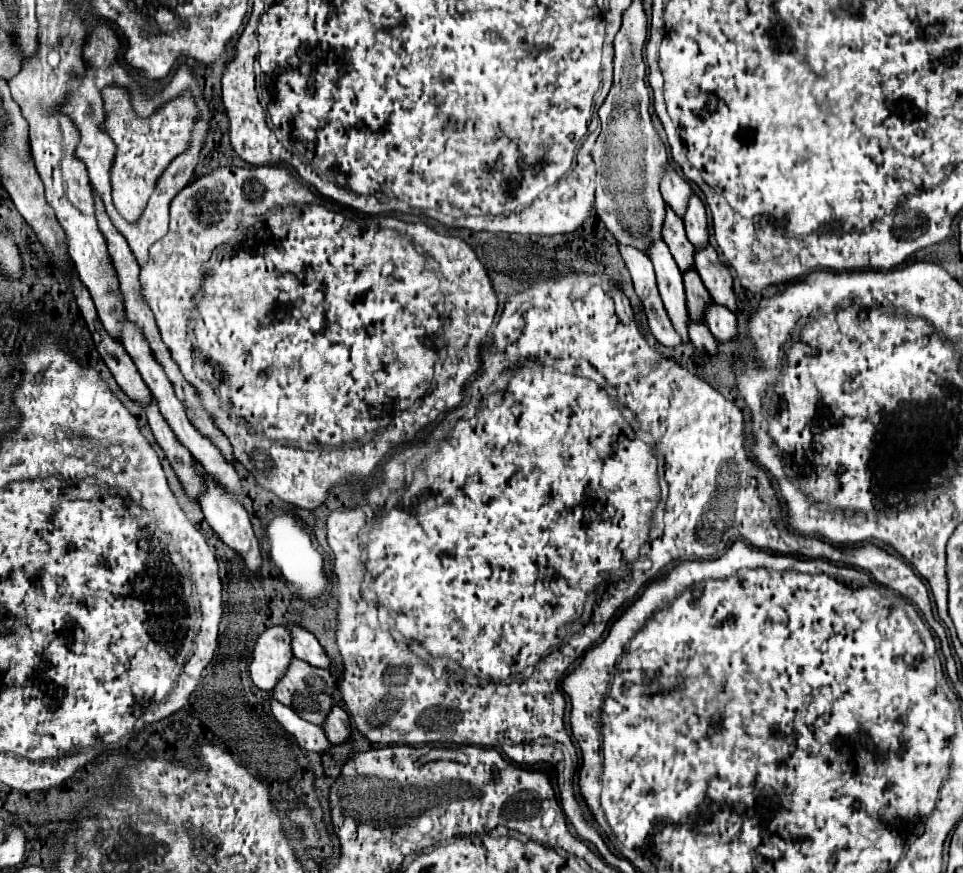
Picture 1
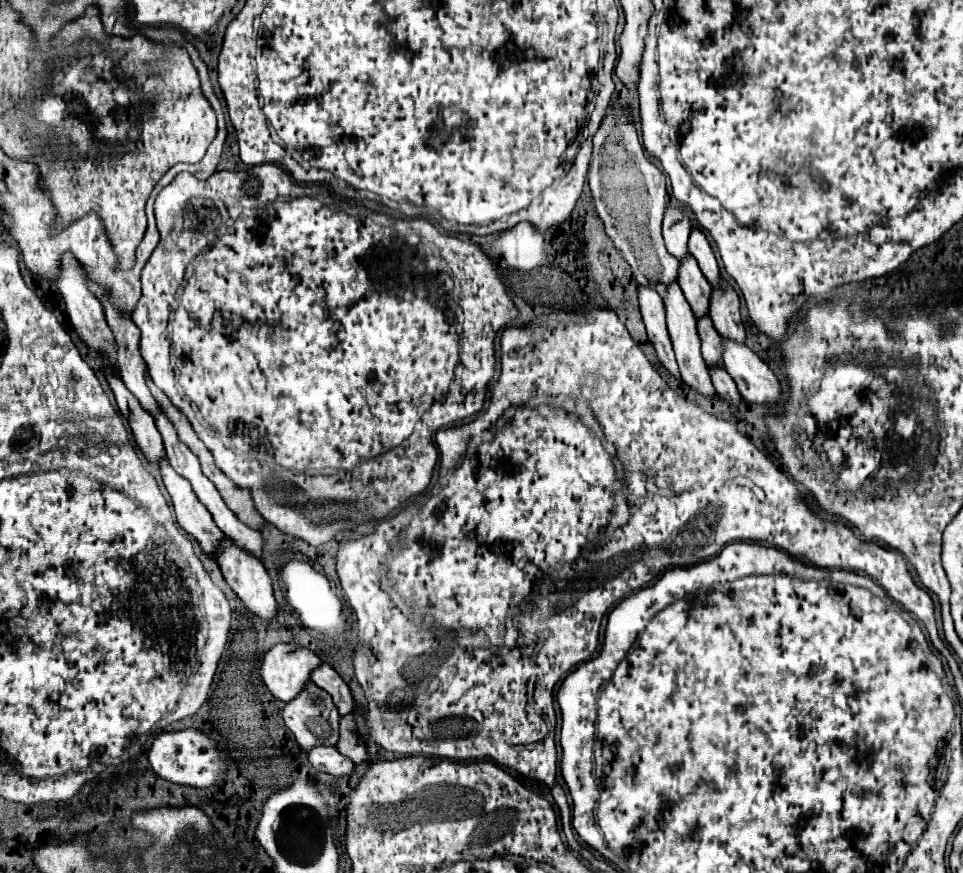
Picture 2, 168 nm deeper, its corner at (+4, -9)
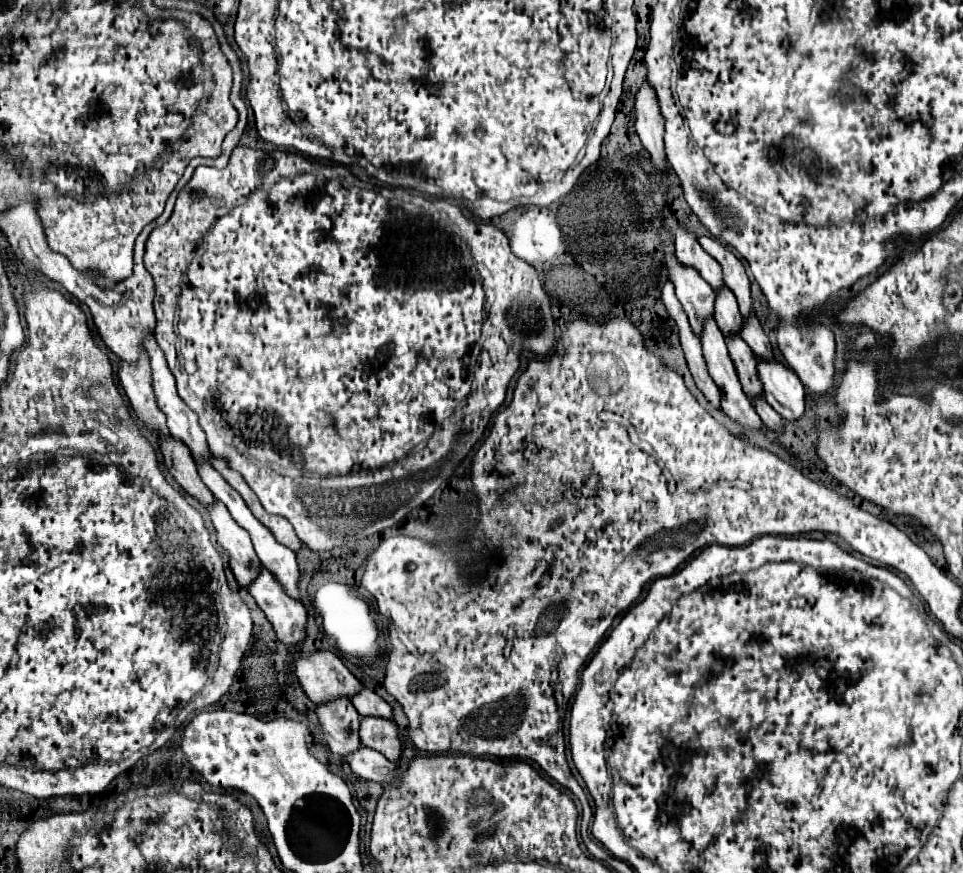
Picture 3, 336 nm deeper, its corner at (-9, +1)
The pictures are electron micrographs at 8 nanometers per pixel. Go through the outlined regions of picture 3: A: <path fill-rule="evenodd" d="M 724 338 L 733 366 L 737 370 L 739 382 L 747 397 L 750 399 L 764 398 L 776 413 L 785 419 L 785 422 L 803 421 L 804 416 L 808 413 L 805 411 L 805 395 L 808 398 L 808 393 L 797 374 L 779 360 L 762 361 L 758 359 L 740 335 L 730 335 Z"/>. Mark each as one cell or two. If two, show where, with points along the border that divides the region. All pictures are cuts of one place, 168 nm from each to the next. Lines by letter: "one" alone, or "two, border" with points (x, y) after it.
A: two, border (758, 359), (756, 371), (762, 385), (764, 397)

